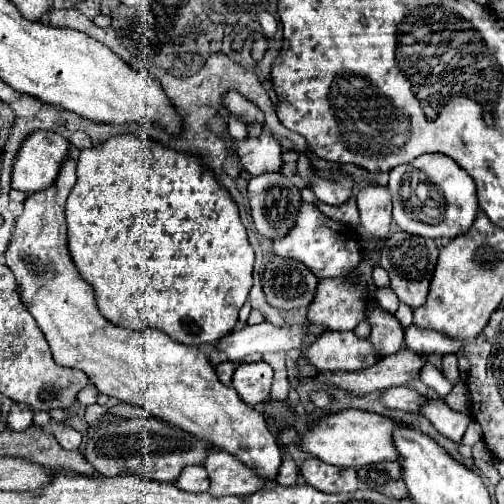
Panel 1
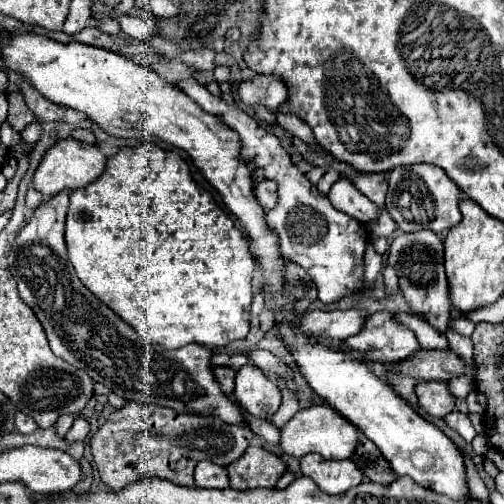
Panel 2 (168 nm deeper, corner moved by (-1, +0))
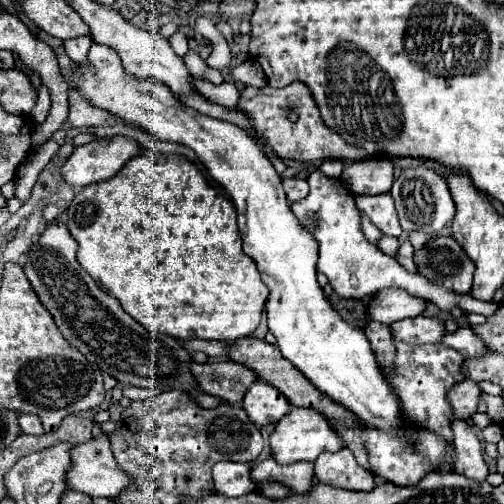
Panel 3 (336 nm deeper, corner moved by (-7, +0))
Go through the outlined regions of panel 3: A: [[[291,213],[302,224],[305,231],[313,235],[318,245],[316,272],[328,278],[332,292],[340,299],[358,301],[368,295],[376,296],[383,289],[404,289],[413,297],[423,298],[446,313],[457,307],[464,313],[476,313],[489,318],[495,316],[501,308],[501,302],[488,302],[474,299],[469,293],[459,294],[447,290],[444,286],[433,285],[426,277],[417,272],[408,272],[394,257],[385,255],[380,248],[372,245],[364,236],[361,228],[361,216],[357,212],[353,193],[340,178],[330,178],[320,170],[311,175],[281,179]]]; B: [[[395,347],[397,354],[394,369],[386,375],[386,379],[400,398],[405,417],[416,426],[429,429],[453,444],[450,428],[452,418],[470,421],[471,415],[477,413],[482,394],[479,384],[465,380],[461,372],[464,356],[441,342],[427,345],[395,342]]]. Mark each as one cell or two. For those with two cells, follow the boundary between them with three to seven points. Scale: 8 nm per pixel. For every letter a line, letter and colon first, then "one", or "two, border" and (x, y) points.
A: two, border (306, 177), (307, 193), (300, 200), (295, 200), (290, 204)
B: two, border (464, 380), (455, 383), (445, 393), (445, 398), (453, 417)

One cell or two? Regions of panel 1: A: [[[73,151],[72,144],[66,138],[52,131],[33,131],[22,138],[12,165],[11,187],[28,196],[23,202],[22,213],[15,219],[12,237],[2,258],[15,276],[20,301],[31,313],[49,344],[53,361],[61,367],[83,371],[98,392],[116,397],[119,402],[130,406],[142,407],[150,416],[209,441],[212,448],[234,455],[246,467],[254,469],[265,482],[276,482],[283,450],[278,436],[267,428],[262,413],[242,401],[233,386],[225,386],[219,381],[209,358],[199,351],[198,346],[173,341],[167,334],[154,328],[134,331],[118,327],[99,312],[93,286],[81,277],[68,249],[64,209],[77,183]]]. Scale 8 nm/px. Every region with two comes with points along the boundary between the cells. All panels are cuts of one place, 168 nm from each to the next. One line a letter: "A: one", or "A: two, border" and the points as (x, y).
A: two, border (72, 153), (62, 161), (56, 177), (49, 186), (28, 194)

